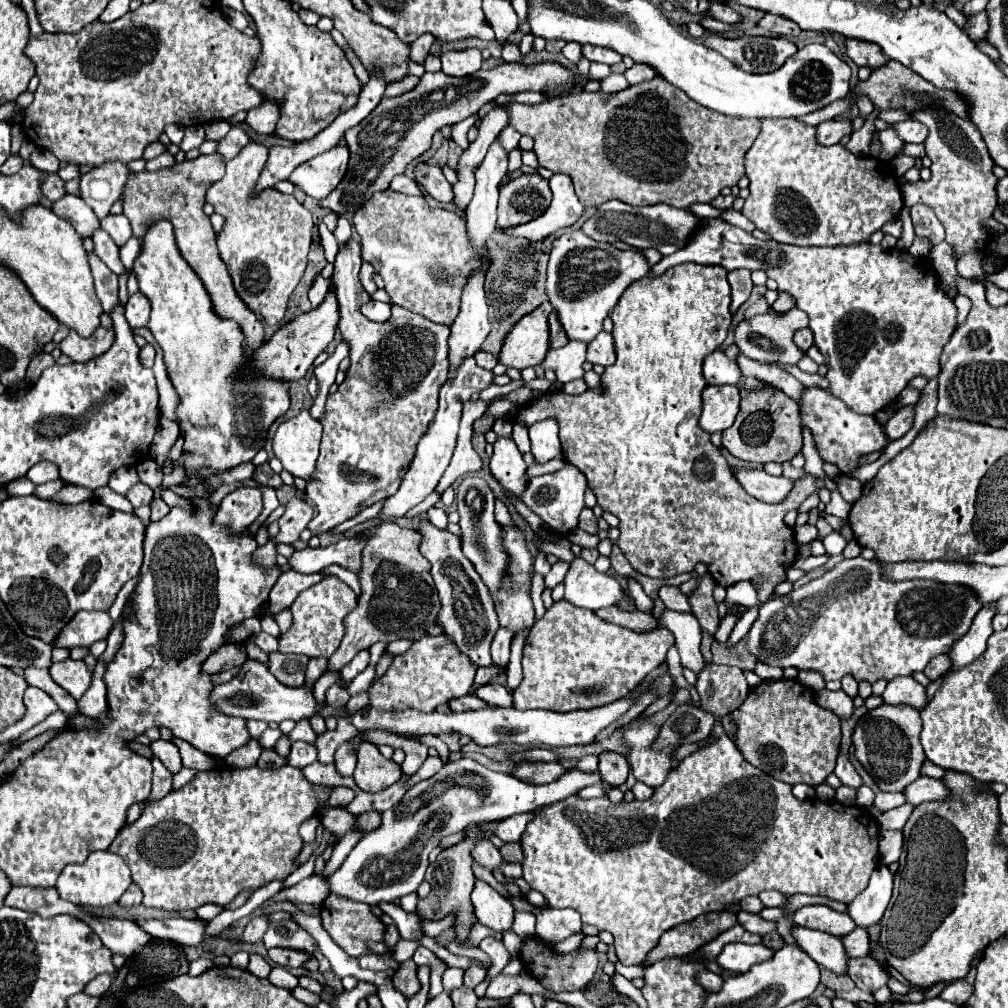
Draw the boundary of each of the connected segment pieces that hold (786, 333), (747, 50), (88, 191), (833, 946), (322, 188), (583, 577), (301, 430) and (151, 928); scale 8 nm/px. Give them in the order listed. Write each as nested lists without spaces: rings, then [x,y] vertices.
[[[798,308],[788,310],[786,314],[762,314],[762,316],[754,316],[750,320],[744,320],[738,324],[736,328],[736,346],[752,360],[758,362],[770,362],[770,364],[788,364],[788,366],[796,366],[806,352],[802,352],[796,344],[794,344],[794,332],[800,328],[808,326],[808,316],[804,316],[804,312],[800,312]]]
[[[708,34],[704,46],[720,52],[744,72],[754,74],[778,70],[798,50],[786,38],[724,38],[718,34]]]
[[[110,160],[100,168],[94,168],[80,178],[80,198],[94,210],[102,220],[108,216],[112,204],[120,200],[128,174],[128,164],[120,160]]]
[[[792,924],[792,938],[818,964],[826,966],[828,970],[832,970],[836,974],[844,974],[848,956],[844,952],[840,938],[828,936],[826,932],[816,932],[816,930],[798,926],[798,924]]]
[[[334,146],[332,150],[326,150],[308,162],[300,164],[292,176],[288,176],[288,182],[292,182],[296,188],[304,190],[312,198],[324,198],[340,180],[344,178],[348,164],[348,148],[346,146]]]
[[[576,556],[564,578],[564,600],[572,606],[596,612],[600,608],[614,606],[616,600],[620,600],[620,584]]]
[[[302,410],[288,422],[282,422],[274,438],[274,454],[292,476],[306,482],[314,480],[318,444],[322,436],[322,424]]]
[[[164,918],[164,920],[136,920],[138,928],[148,932],[154,938],[172,940],[184,946],[196,946],[204,940],[206,922],[198,918]]]

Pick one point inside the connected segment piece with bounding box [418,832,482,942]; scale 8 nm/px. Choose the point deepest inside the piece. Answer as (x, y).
(450, 876)

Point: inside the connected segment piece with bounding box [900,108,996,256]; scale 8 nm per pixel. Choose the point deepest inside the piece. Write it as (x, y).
(961, 191)

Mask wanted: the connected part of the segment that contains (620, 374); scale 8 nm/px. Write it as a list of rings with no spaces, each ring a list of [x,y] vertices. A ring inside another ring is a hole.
[[[680,264],[680,266],[672,266],[668,268],[662,276],[658,278],[644,278],[638,280],[636,284],[632,284],[632,288],[628,288],[628,292],[624,292],[624,296],[620,298],[620,304],[616,304],[616,308],[612,310],[610,318],[614,322],[614,344],[616,344],[616,362],[612,366],[608,366],[602,372],[602,380],[594,390],[586,390],[580,396],[570,396],[564,390],[548,390],[536,398],[532,398],[526,406],[518,408],[516,414],[512,416],[512,422],[524,424],[526,428],[530,428],[536,422],[542,422],[546,418],[552,418],[558,422],[558,436],[560,436],[560,444],[562,444],[562,456],[564,460],[568,460],[570,464],[574,464],[576,468],[580,468],[580,472],[586,476],[588,488],[596,494],[596,500],[600,504],[600,508],[604,512],[610,512],[614,516],[618,516],[620,520],[620,538],[618,538],[618,546],[622,550],[622,554],[628,558],[628,562],[632,564],[634,570],[638,570],[644,576],[652,576],[652,578],[672,578],[676,574],[682,572],[692,572],[694,564],[704,562],[710,576],[716,580],[718,586],[728,588],[740,580],[750,580],[754,582],[756,578],[762,578],[760,586],[758,586],[758,602],[764,604],[772,598],[776,586],[780,582],[786,580],[786,572],[788,568],[794,564],[794,560],[798,558],[798,544],[794,544],[794,530],[788,528],[784,524],[784,516],[788,510],[794,510],[802,504],[802,498],[808,498],[814,490],[816,490],[816,478],[806,474],[806,478],[798,480],[794,484],[794,490],[788,494],[788,498],[780,504],[766,504],[766,502],[758,502],[754,500],[750,494],[746,494],[746,490],[742,488],[742,484],[734,478],[734,474],[730,472],[730,466],[724,458],[724,454],[720,452],[720,448],[716,448],[710,442],[710,434],[704,432],[698,424],[700,418],[700,408],[702,408],[702,390],[706,388],[706,380],[702,376],[702,362],[704,358],[714,352],[716,348],[720,348],[720,344],[726,340],[728,334],[728,326],[730,326],[730,284],[726,280],[724,268],[716,268],[716,266],[700,266],[700,264]]]

